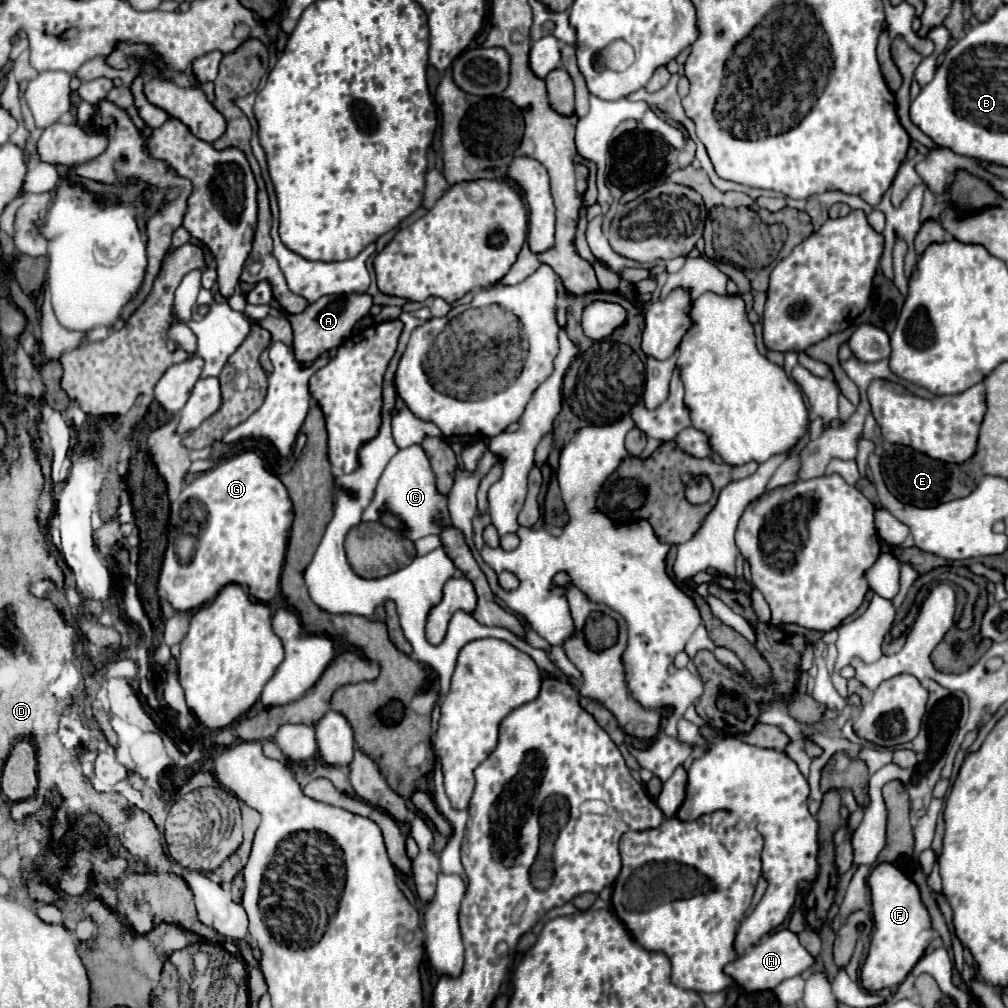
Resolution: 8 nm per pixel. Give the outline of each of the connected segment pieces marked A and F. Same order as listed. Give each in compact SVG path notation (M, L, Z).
M368 293L326 295L326 297L320 297L316 303L310 303L298 315L286 315L286 319L292 323L292 329L294 329L294 353L296 353L296 359L300 359L302 363L312 363L326 349L340 347L342 341L350 335L352 327L362 317L368 315L370 307L372 307L372 297Z
M876 865L868 877L868 885L872 891L874 933L866 961L860 969L860 981L862 987L868 991L880 991L886 987L894 989L904 981L904 977L924 955L932 939L931 919L916 883L910 881L896 865Z

